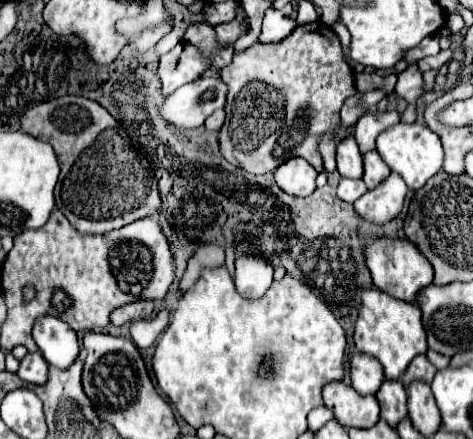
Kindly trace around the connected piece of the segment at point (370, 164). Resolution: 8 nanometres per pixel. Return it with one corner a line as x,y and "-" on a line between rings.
376,150
366,152
364,154
364,178
362,180
366,182
368,190
374,190
388,176
390,176
390,168
388,168
388,164
384,164
384,160
380,158
380,154

